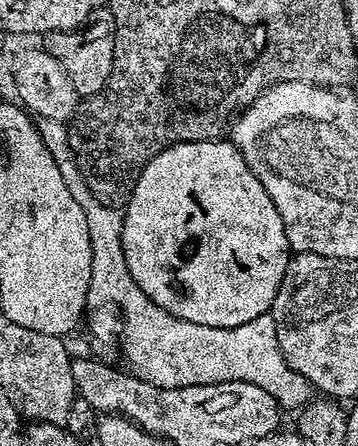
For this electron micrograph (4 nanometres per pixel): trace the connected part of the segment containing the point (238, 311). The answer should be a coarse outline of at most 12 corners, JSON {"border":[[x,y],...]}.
{"border":[[231,141],[179,142],[123,211],[136,282],[190,324],[269,313],[284,221]]}

